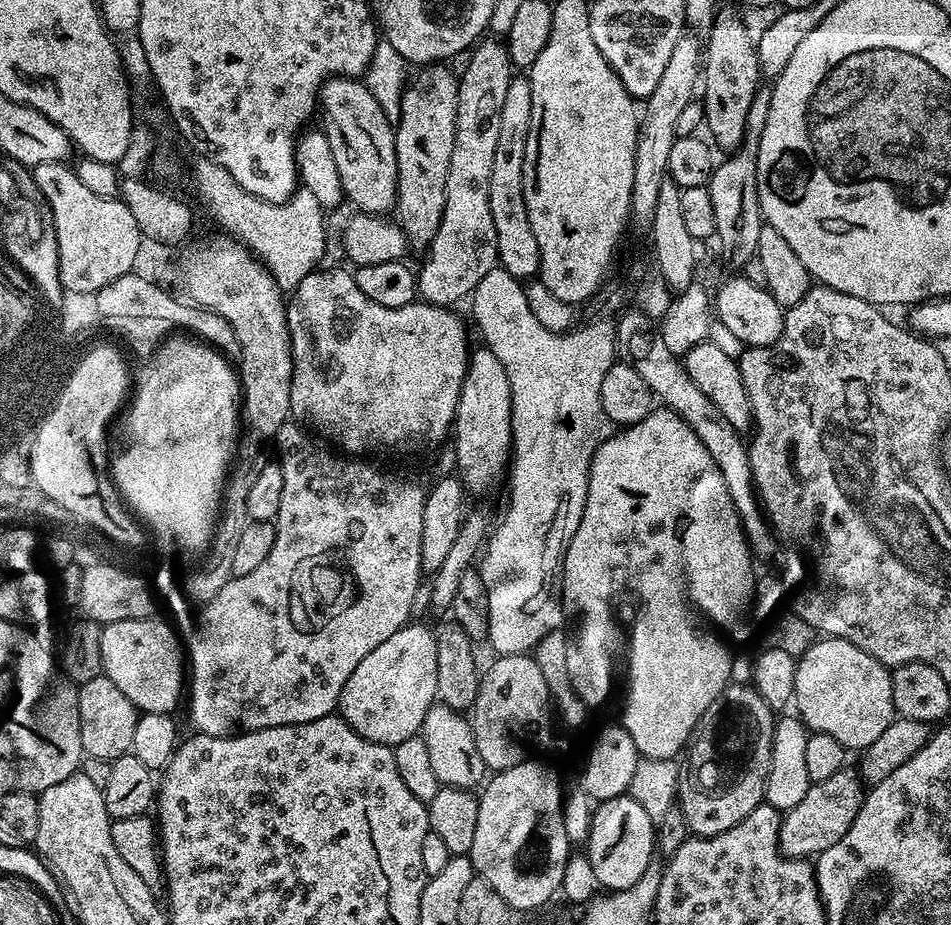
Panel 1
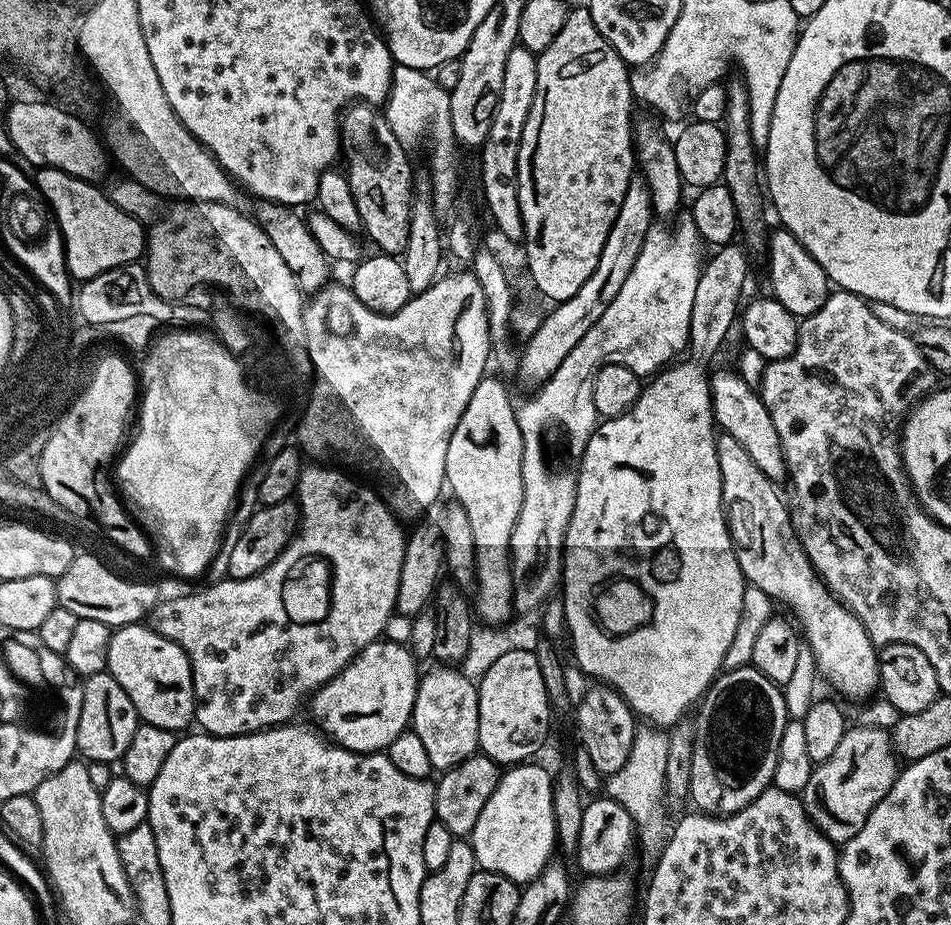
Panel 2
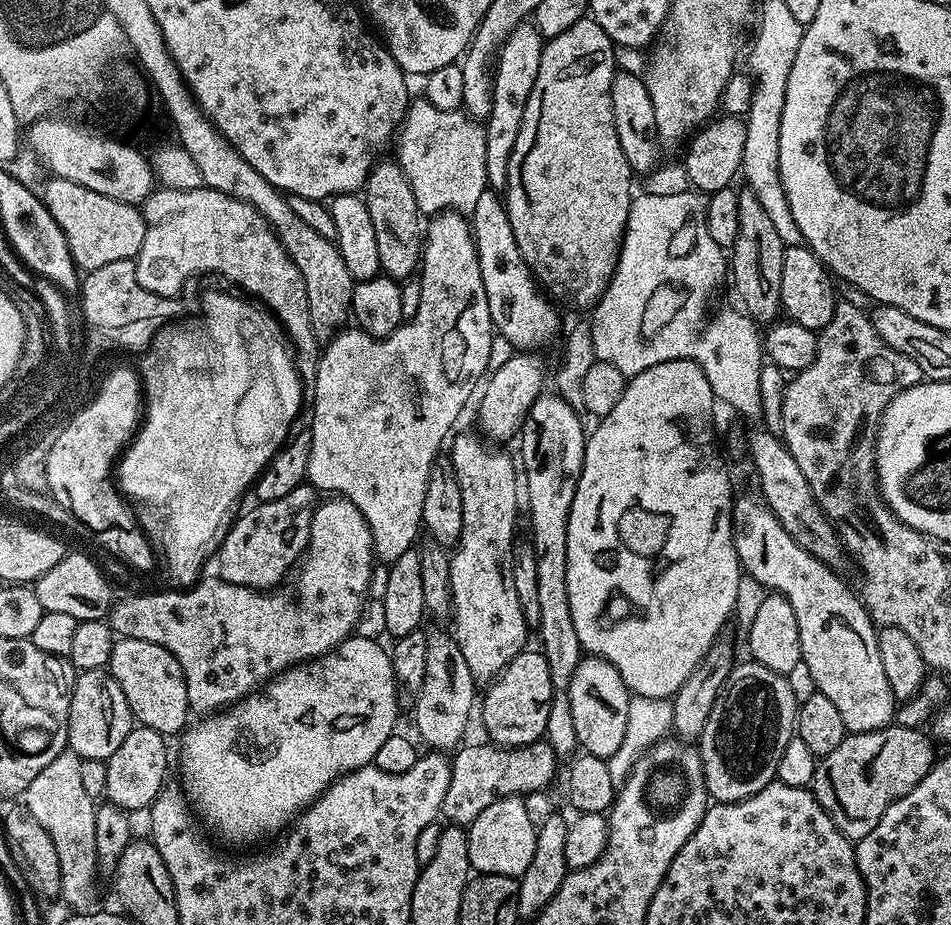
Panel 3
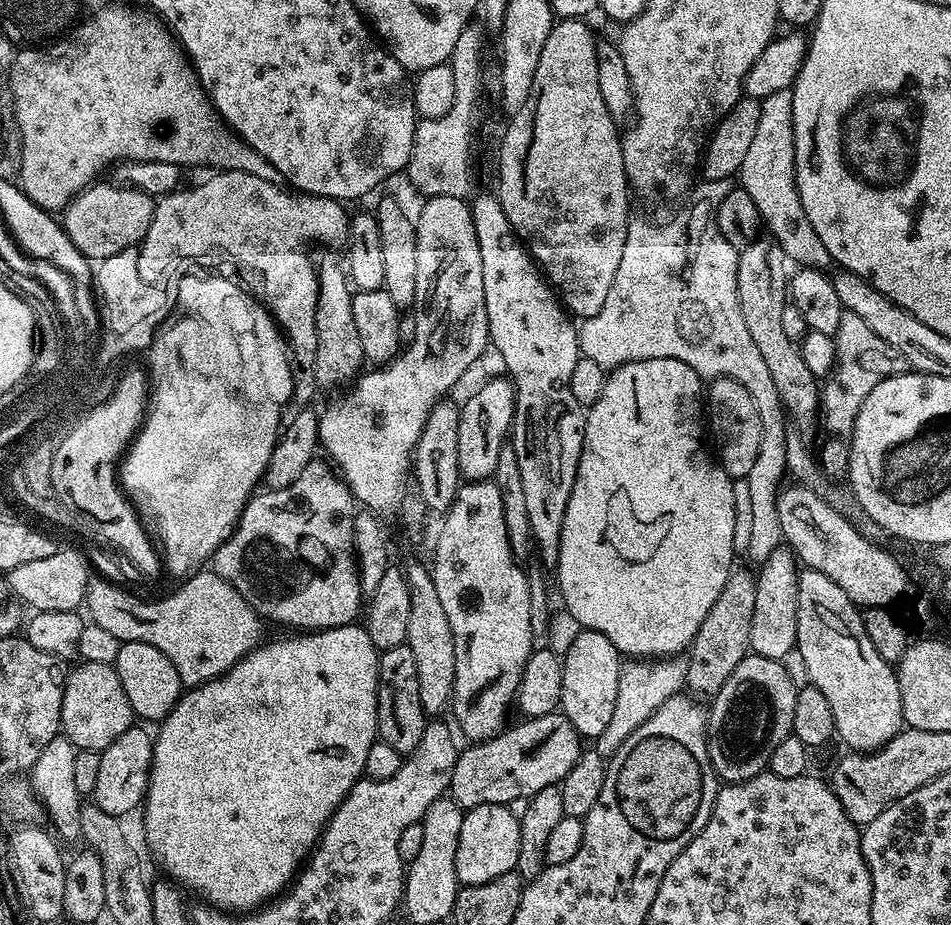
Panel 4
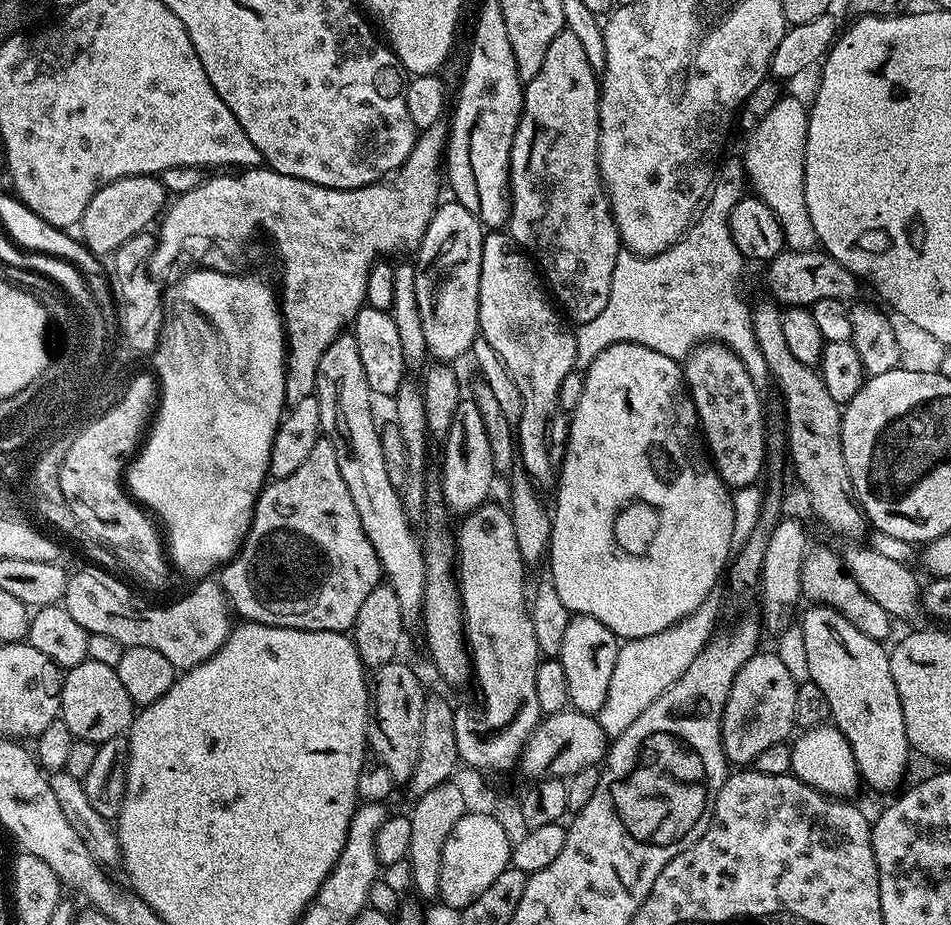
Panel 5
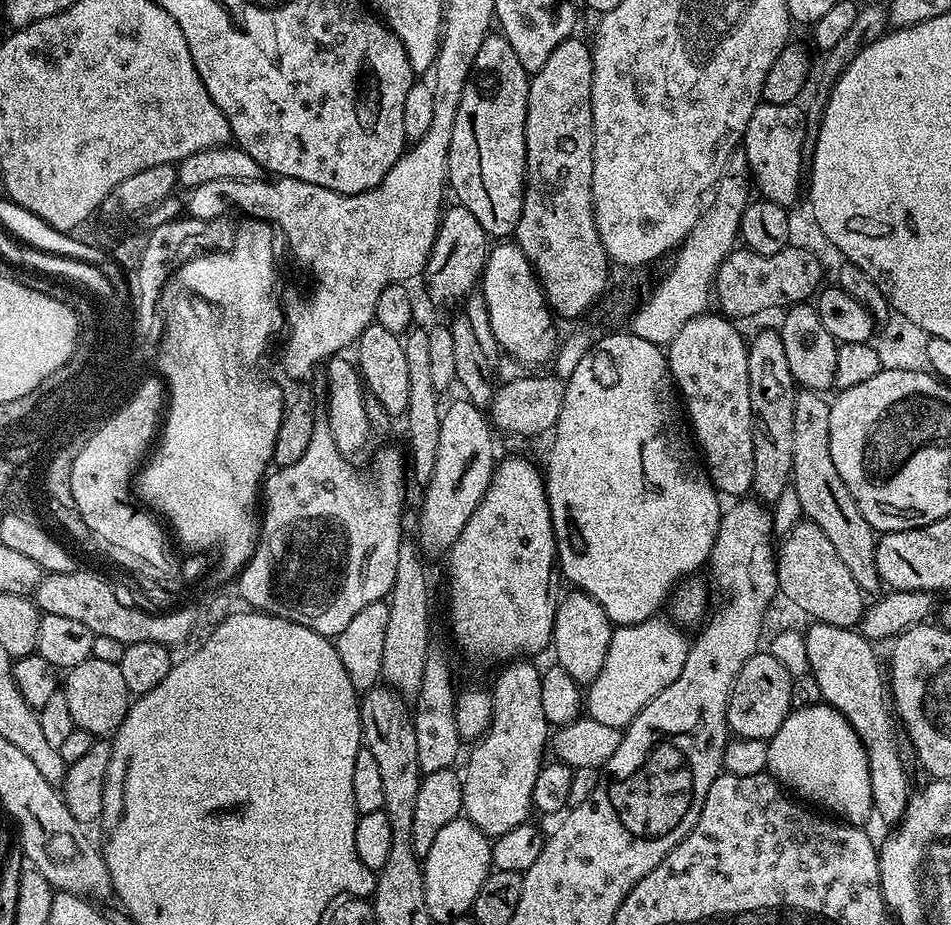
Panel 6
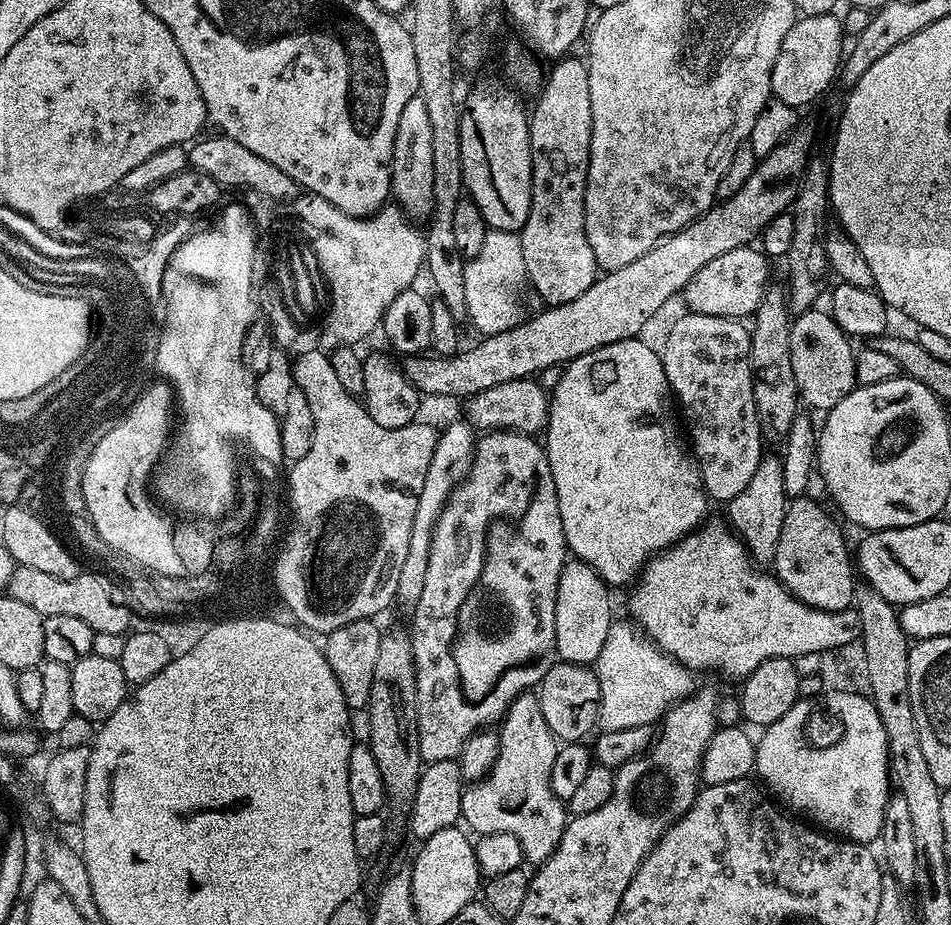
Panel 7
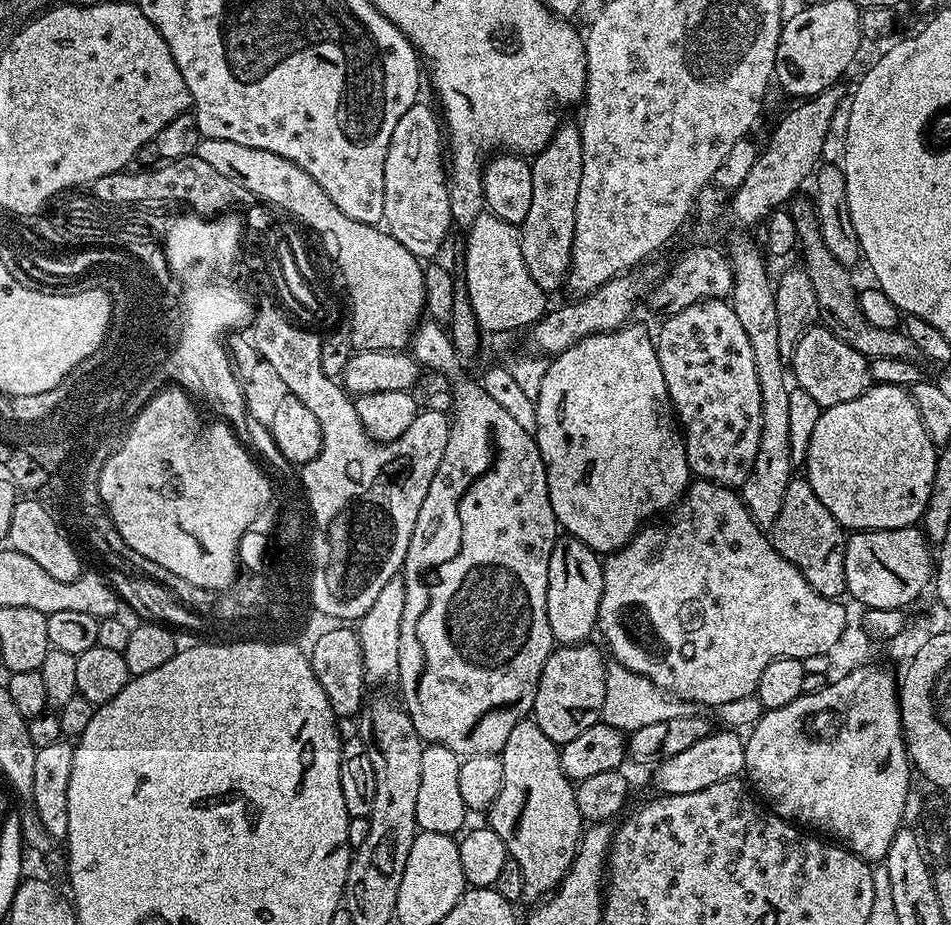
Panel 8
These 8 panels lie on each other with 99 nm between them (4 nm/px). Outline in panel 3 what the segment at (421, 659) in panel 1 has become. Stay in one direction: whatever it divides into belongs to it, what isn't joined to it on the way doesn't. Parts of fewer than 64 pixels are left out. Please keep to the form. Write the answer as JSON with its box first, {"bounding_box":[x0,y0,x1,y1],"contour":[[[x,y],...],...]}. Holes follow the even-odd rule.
{"bounding_box":[179,634,397,840],"contour":[[[353,634],[347,640],[343,640],[338,647],[323,656],[316,657],[302,664],[293,664],[278,676],[272,677],[267,684],[259,690],[253,690],[247,696],[237,700],[235,704],[229,704],[227,708],[205,715],[196,725],[193,723],[179,737],[180,740],[180,780],[182,791],[195,809],[199,819],[204,820],[210,827],[230,840],[254,840],[260,836],[268,836],[271,832],[279,833],[285,826],[304,811],[308,805],[313,804],[324,791],[339,777],[354,769],[367,768],[376,759],[376,754],[382,742],[390,738],[397,731],[396,728],[396,675],[392,669],[392,657],[387,647],[383,648],[376,640],[368,636]]]}

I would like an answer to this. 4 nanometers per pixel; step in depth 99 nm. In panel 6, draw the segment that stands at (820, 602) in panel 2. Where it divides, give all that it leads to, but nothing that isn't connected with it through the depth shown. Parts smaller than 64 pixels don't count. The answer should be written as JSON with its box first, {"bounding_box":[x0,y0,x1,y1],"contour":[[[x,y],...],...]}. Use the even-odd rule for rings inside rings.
{"bounding_box":[803,622,914,826],"contour":[[[819,622],[813,623],[811,625],[813,628],[809,632],[805,631],[803,633],[804,642],[806,644],[806,652],[809,655],[809,666],[810,674],[818,682],[818,690],[822,690],[824,695],[823,703],[829,704],[830,707],[836,708],[845,716],[850,722],[850,726],[854,726],[854,730],[858,734],[858,738],[862,742],[862,746],[866,750],[866,758],[868,759],[868,765],[870,766],[870,792],[872,794],[872,810],[873,813],[878,817],[881,816],[882,819],[888,823],[888,826],[895,826],[900,823],[900,819],[906,814],[908,809],[908,801],[913,795],[914,788],[908,785],[908,772],[904,769],[904,760],[900,757],[900,744],[896,741],[896,728],[898,732],[898,724],[894,719],[893,709],[890,707],[890,692],[886,687],[886,676],[880,673],[880,660],[876,657],[876,652],[873,645],[866,639],[866,637],[860,635],[859,631],[853,630],[851,628],[839,628],[838,626],[830,626],[829,624],[821,624]]]}

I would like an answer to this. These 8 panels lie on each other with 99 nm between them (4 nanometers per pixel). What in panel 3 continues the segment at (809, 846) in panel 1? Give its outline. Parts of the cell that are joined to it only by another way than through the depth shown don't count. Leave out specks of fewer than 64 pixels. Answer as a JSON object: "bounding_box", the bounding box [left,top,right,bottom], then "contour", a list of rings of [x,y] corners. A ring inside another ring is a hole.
{"bounding_box":[810,722,934,842],"contour":[[[893,722],[887,728],[846,734],[842,742],[838,742],[838,746],[830,750],[830,754],[817,759],[810,790],[815,794],[822,810],[830,814],[834,826],[843,836],[847,836],[853,842],[863,838],[880,821],[884,811],[899,796],[905,796],[926,775],[934,763],[934,744],[922,733],[920,728],[905,728],[903,724]]]}

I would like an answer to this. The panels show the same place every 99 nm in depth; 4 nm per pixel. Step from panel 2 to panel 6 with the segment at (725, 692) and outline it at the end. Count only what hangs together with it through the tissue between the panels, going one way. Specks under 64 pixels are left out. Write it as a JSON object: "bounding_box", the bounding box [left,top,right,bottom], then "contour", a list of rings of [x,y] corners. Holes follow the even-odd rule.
{"bounding_box":[728,650,793,740],"contour":[[[757,650],[738,670],[738,678],[732,687],[732,693],[728,696],[728,730],[733,737],[741,740],[771,740],[774,734],[778,734],[778,728],[782,722],[786,722],[792,706],[792,682],[793,676],[787,672],[782,662],[778,662],[768,650]]]}

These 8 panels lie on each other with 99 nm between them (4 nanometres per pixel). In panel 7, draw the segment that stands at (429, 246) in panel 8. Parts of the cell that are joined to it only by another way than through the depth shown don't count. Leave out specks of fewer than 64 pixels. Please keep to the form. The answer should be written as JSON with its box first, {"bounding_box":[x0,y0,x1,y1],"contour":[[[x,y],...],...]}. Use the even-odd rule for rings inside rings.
{"bounding_box":[390,94,434,222],"contour":[[[418,94],[410,98],[406,106],[402,106],[402,118],[398,118],[398,130],[394,138],[394,154],[392,155],[390,196],[400,211],[413,221],[424,222],[432,215],[434,162],[430,155],[430,118],[426,111],[426,102],[422,102]]]}

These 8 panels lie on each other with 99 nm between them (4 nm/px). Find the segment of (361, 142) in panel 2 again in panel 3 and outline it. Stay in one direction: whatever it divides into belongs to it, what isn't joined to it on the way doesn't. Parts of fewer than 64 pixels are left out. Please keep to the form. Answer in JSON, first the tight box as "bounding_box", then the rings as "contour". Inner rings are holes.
{"bounding_box":[362,158,422,282],"contour":[[[392,158],[383,160],[373,164],[364,183],[362,195],[366,210],[370,210],[370,222],[374,222],[380,271],[397,282],[403,282],[422,264],[422,213],[400,165]]]}

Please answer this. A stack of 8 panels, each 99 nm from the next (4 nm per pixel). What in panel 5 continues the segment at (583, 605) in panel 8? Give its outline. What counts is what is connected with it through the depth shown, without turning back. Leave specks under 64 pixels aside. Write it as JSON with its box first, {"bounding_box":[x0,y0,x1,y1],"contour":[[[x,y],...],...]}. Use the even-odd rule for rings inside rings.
{"bounding_box":[558,615,621,716],"contour":[[[573,615],[563,635],[558,655],[562,670],[566,670],[568,702],[575,711],[585,712],[587,716],[596,716],[606,702],[606,689],[614,674],[614,662],[618,662],[618,650],[621,641],[598,618]]]}

